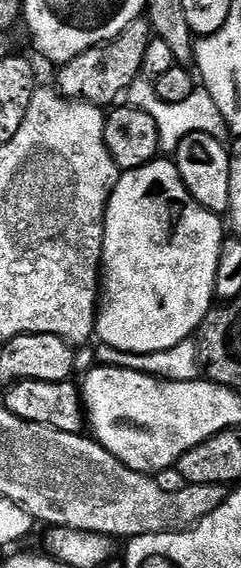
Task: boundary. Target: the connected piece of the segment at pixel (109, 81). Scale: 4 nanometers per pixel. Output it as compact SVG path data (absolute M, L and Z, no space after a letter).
M142 17L131 21L119 37L115 37L106 43L95 45L87 49L79 57L64 64L57 75L56 90L60 91L66 99L79 99L82 103L96 103L98 105L113 105L117 99L128 92L129 86L142 78L143 56L147 54L147 45L154 38L153 28L149 25L148 18Z

